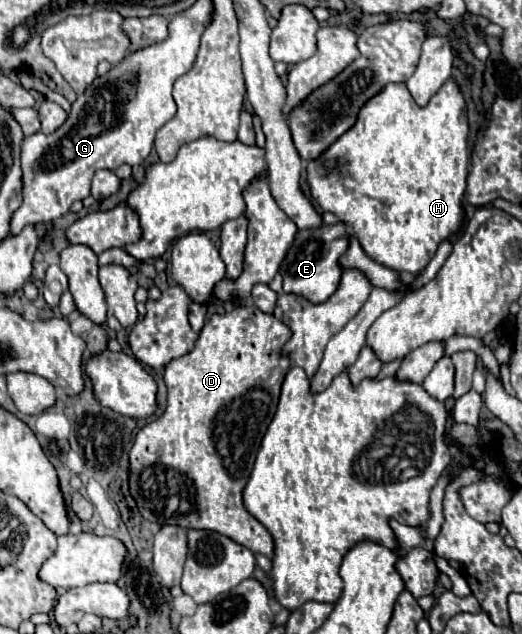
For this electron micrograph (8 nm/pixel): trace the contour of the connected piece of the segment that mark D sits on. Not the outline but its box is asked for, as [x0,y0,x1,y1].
[129,305,291,557]

